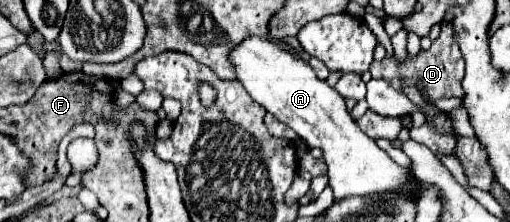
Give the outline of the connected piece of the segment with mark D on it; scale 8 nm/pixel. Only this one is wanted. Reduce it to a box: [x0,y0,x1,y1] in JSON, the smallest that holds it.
[370,22,464,100]

